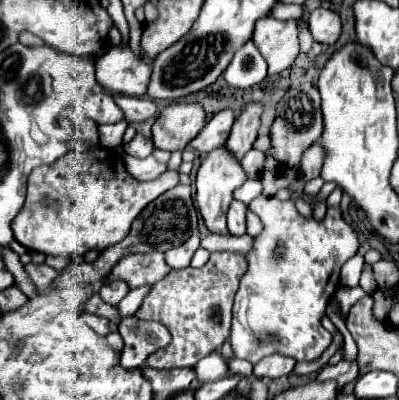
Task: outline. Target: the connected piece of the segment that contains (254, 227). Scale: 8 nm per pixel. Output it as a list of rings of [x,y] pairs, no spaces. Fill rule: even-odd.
[[[248,211],[246,215],[246,225],[248,225],[248,235],[258,237],[258,233],[262,233],[262,221],[252,211]]]

